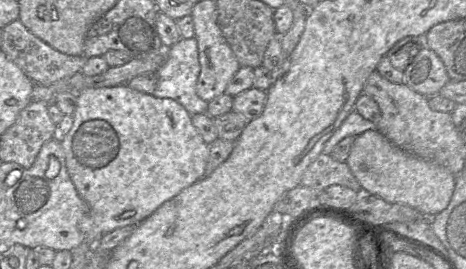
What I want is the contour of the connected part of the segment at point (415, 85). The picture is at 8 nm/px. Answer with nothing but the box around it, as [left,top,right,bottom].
[403,47,450,97]

